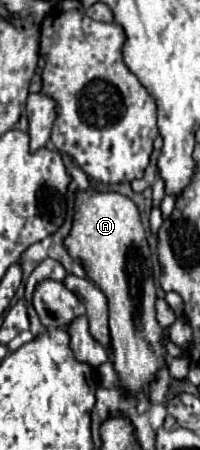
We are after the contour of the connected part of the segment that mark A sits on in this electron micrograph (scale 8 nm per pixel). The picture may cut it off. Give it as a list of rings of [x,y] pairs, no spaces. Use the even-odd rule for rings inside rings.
[[[91,182],[87,190],[75,194],[73,226],[63,240],[71,258],[79,260],[87,276],[105,292],[109,300],[111,362],[121,378],[121,386],[137,394],[165,364],[163,328],[155,318],[155,284],[151,272],[149,244],[135,202],[119,192],[99,192]]]

